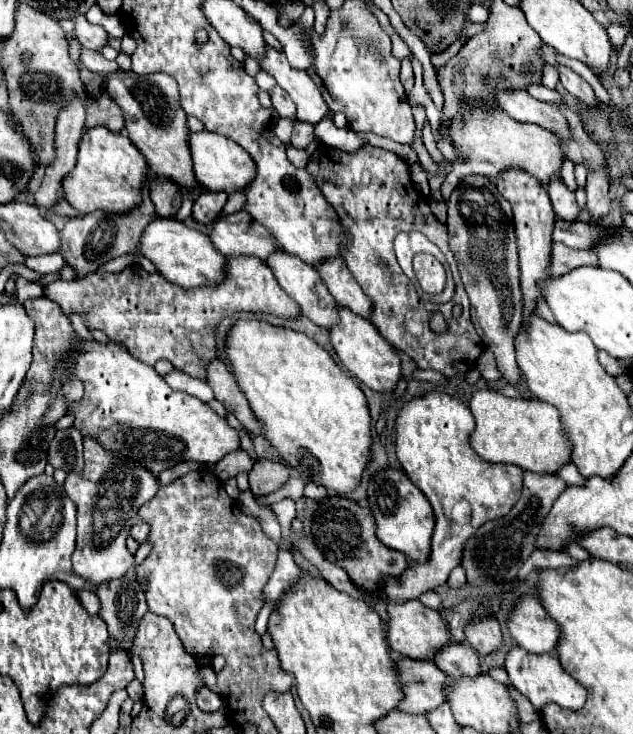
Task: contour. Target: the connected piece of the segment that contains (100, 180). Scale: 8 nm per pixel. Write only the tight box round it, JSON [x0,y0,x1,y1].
[64,127,148,213]

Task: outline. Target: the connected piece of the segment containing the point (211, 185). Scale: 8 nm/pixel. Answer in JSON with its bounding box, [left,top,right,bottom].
[190,131,256,193]

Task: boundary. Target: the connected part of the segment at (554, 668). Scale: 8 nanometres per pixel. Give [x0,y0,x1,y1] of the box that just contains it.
[506,647,586,711]

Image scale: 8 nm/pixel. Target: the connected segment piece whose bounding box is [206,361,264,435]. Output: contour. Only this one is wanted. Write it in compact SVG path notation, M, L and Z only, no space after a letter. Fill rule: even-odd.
M212 361L206 369L208 385L214 389L216 399L226 405L226 409L230 409L244 427L248 427L256 435L264 435L262 423L256 419L256 415L252 415L246 395L240 391L234 375L226 369L226 365L222 361Z

